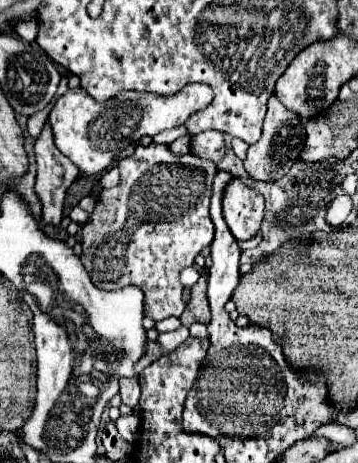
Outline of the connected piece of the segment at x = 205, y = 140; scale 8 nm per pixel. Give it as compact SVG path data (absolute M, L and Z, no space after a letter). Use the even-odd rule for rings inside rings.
M205 131L205 133L197 133L191 135L191 143L189 143L189 151L197 157L209 159L213 163L219 163L225 155L225 143L223 143L223 133L213 133L213 131Z

